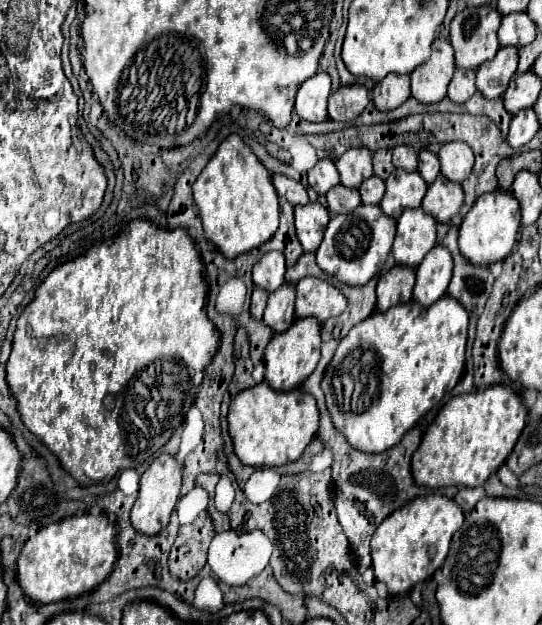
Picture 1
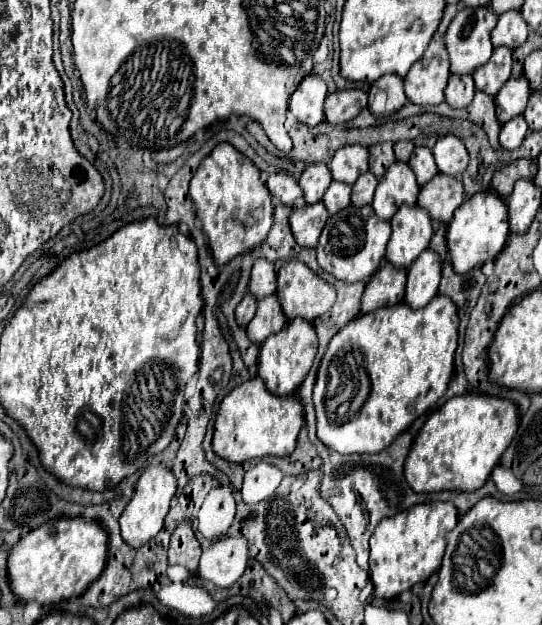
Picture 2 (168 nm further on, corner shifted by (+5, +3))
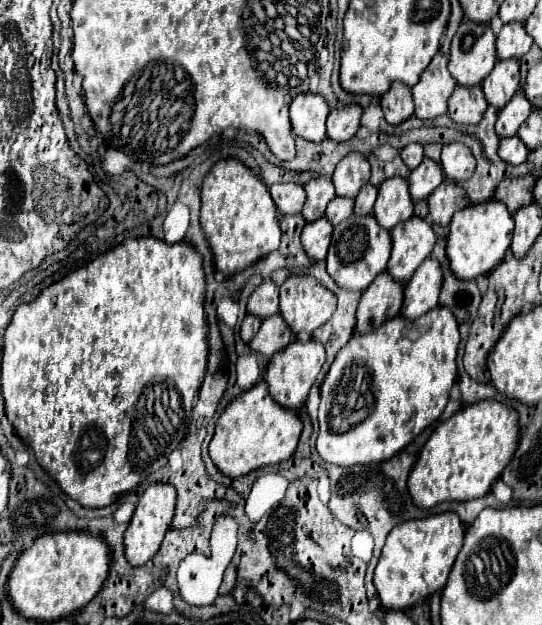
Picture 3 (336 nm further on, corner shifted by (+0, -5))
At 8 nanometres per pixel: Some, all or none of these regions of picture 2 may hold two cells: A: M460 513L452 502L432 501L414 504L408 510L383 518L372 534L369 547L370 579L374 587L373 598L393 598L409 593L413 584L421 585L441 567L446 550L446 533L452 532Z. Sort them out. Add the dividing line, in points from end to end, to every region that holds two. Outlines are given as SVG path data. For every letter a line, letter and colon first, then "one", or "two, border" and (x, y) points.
A: one

